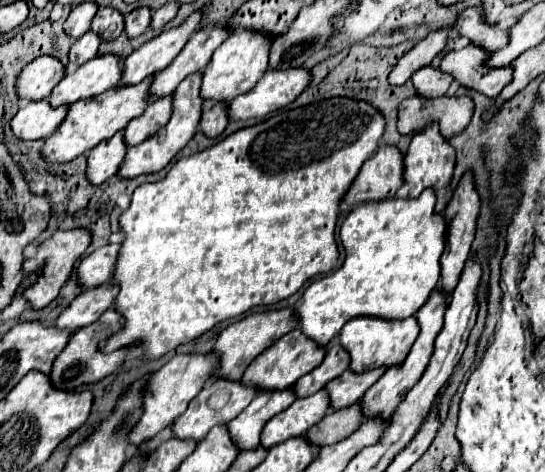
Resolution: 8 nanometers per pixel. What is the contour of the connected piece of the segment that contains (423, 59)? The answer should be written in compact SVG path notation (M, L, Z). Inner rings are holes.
M444 28L438 30L438 32L430 32L430 36L426 40L416 44L410 52L406 52L398 60L398 66L394 66L394 70L388 76L390 86L406 84L416 70L432 64L432 60L444 50L446 42L448 42L448 38L446 38L446 30Z

